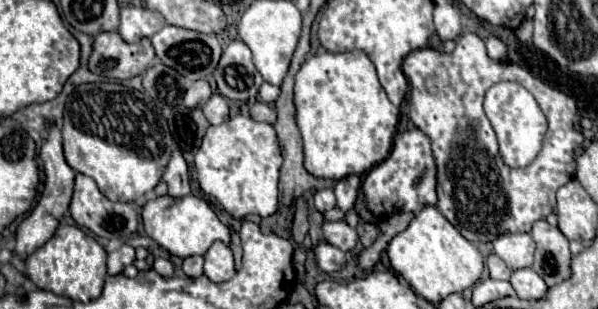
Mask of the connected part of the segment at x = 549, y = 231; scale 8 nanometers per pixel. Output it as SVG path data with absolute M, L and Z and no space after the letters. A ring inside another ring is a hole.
M547 221L533 223L531 237L537 243L533 269L545 279L549 287L565 281L569 277L569 241L561 235L559 227L551 227Z

